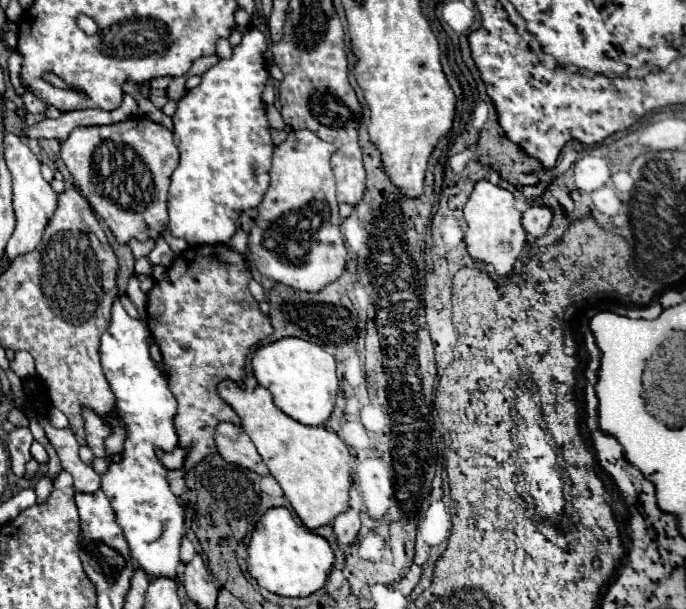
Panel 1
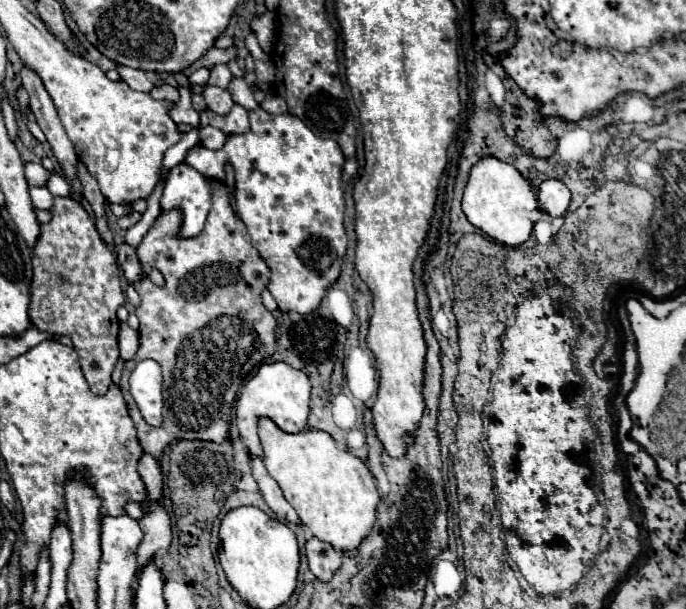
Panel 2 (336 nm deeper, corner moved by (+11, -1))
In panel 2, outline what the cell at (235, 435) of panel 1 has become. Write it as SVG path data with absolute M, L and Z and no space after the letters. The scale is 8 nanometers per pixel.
M253 457L253 459L251 459L251 467L253 467L253 477L255 477L257 485L259 485L259 491L261 491L263 499L265 499L265 503L271 507L271 511L273 511L279 519L285 519L285 521L289 521L289 523L301 525L295 509L285 501L281 487L279 487L277 481L267 473L263 461L257 459L257 457Z

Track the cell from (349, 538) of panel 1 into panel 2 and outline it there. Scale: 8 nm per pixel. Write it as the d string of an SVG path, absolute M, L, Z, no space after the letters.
M309 539L307 545L307 559L309 559L309 569L319 581L331 581L333 573L341 567L341 557L343 551L333 549L329 543L321 539Z

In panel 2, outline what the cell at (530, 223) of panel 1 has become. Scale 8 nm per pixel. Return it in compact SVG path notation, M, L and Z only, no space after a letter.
M547 179L541 183L537 199L551 217L563 217L571 203L571 191L561 179Z

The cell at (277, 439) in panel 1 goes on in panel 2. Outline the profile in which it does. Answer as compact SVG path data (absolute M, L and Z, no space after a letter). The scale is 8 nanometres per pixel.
M259 419L259 439L265 451L265 467L269 475L279 483L283 489L285 499L297 511L301 523L321 541L331 543L339 551L353 551L359 543L373 531L375 525L375 509L379 505L379 491L375 487L375 477L367 469L367 465L351 455L345 447L341 447L329 433L317 429L303 429L295 435L281 431L271 419Z

